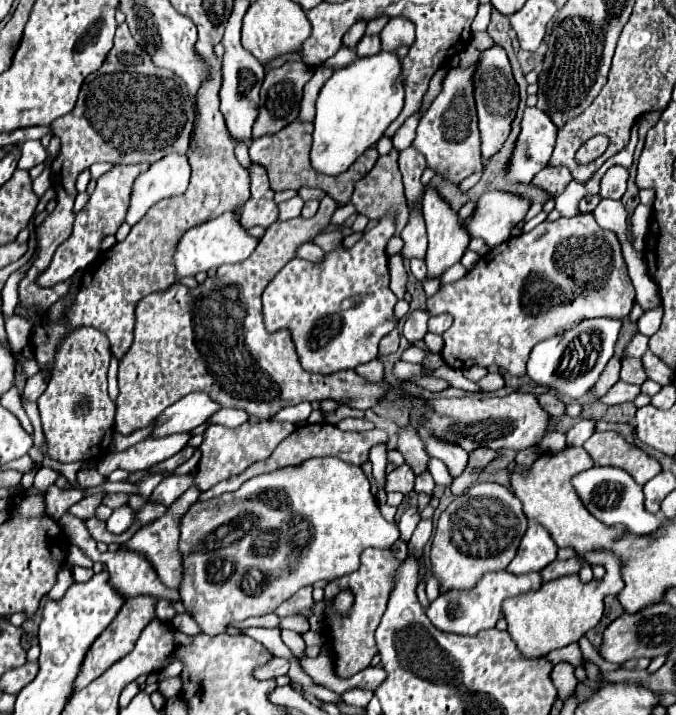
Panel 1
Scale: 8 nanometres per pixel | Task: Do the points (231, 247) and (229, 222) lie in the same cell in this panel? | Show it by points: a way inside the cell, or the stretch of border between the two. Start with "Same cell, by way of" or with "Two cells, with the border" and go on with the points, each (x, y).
Same cell, by way of (224, 236)

